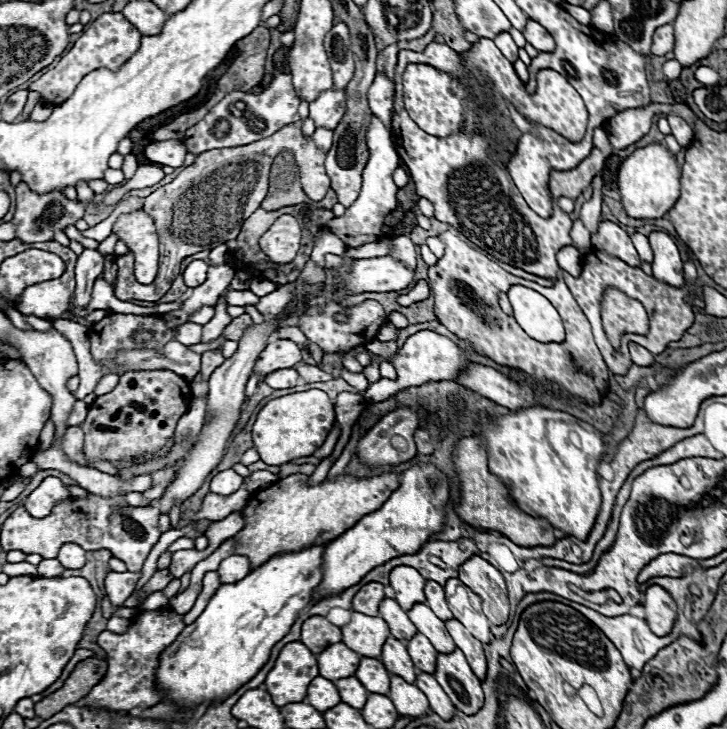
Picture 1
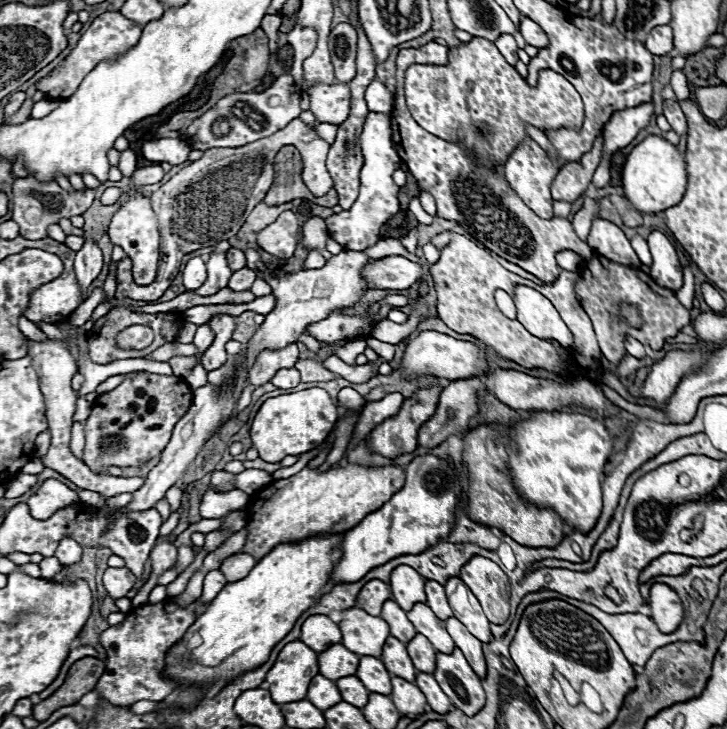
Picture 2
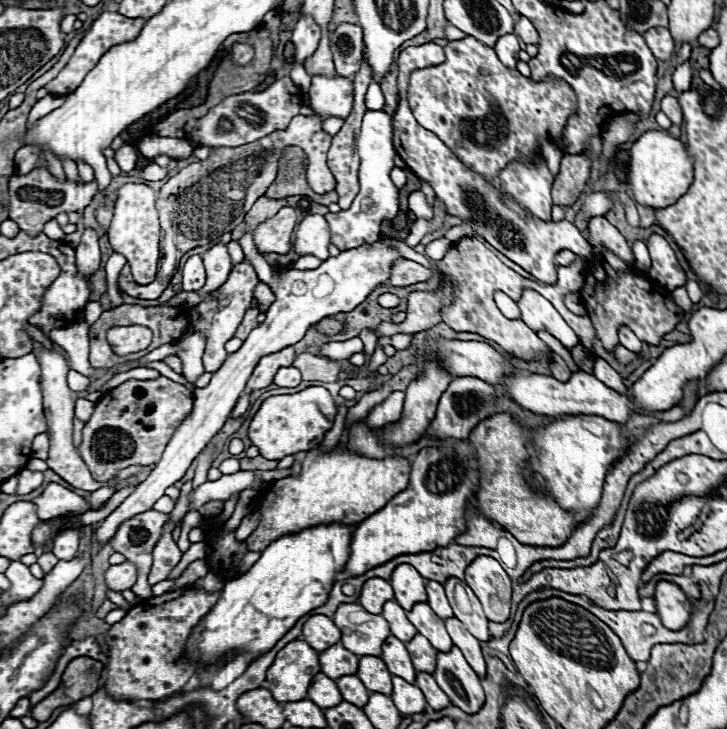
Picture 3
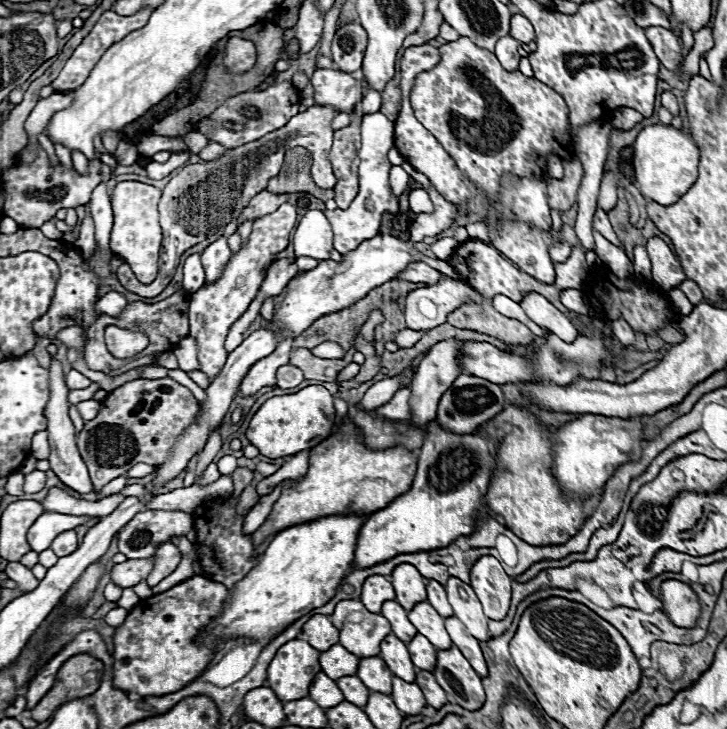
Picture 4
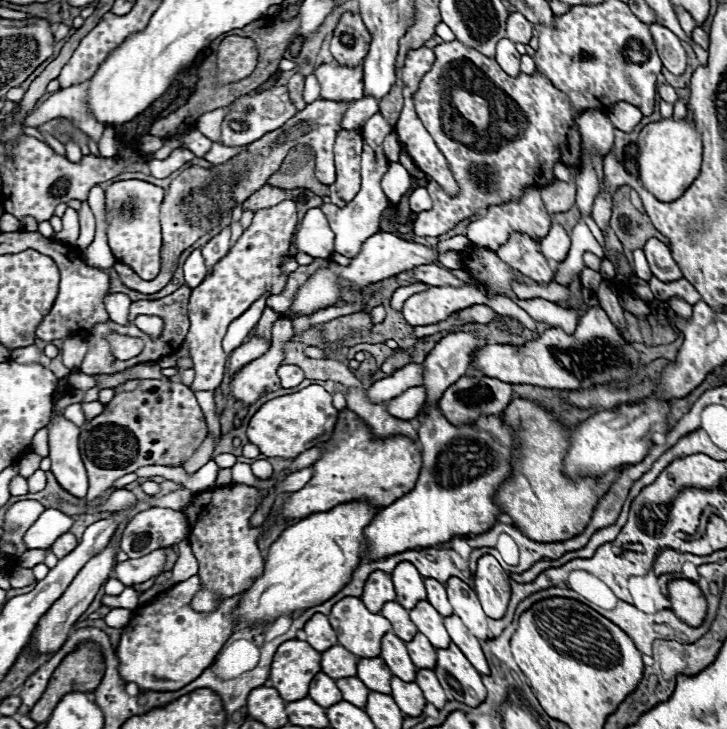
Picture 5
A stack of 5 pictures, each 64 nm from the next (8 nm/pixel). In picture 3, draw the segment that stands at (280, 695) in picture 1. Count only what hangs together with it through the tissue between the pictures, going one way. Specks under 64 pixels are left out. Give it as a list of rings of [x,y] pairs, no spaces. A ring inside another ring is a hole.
[[[304,640],[286,644],[266,672],[266,688],[278,702],[302,700],[312,678],[320,672],[318,652]]]

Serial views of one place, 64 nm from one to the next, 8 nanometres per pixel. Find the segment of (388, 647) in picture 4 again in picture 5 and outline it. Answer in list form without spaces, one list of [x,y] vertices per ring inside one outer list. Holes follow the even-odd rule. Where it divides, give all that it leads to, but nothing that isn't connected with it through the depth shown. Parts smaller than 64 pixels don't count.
[[[388,632],[382,638],[382,654],[380,654],[380,658],[388,664],[388,668],[392,670],[394,676],[398,676],[400,680],[406,680],[406,682],[414,682],[416,666],[412,664],[410,656],[408,656],[406,644],[396,634]]]

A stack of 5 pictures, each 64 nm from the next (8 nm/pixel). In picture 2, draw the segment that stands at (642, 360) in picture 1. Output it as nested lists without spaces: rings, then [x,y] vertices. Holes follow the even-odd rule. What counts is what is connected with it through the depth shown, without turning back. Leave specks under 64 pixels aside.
[[[626,338],[626,340],[624,340],[624,346],[626,346],[626,350],[628,350],[630,356],[634,356],[634,358],[638,358],[638,360],[646,358],[646,348],[644,348],[638,340],[634,340],[634,338]]]

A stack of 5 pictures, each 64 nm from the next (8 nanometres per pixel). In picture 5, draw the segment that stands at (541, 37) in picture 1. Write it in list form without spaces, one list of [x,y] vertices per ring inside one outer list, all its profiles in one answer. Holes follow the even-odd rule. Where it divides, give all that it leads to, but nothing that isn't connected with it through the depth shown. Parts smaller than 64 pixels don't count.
[[[512,12],[508,16],[508,38],[520,44],[528,44],[532,36],[534,36],[532,24],[520,12]]]

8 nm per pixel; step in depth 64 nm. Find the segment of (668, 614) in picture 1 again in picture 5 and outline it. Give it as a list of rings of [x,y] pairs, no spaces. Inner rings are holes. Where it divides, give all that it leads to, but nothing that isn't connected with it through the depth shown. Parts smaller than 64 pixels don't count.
[[[672,580],[668,582],[668,600],[670,610],[686,624],[702,624],[706,616],[706,600],[698,588],[698,584],[690,580]]]

